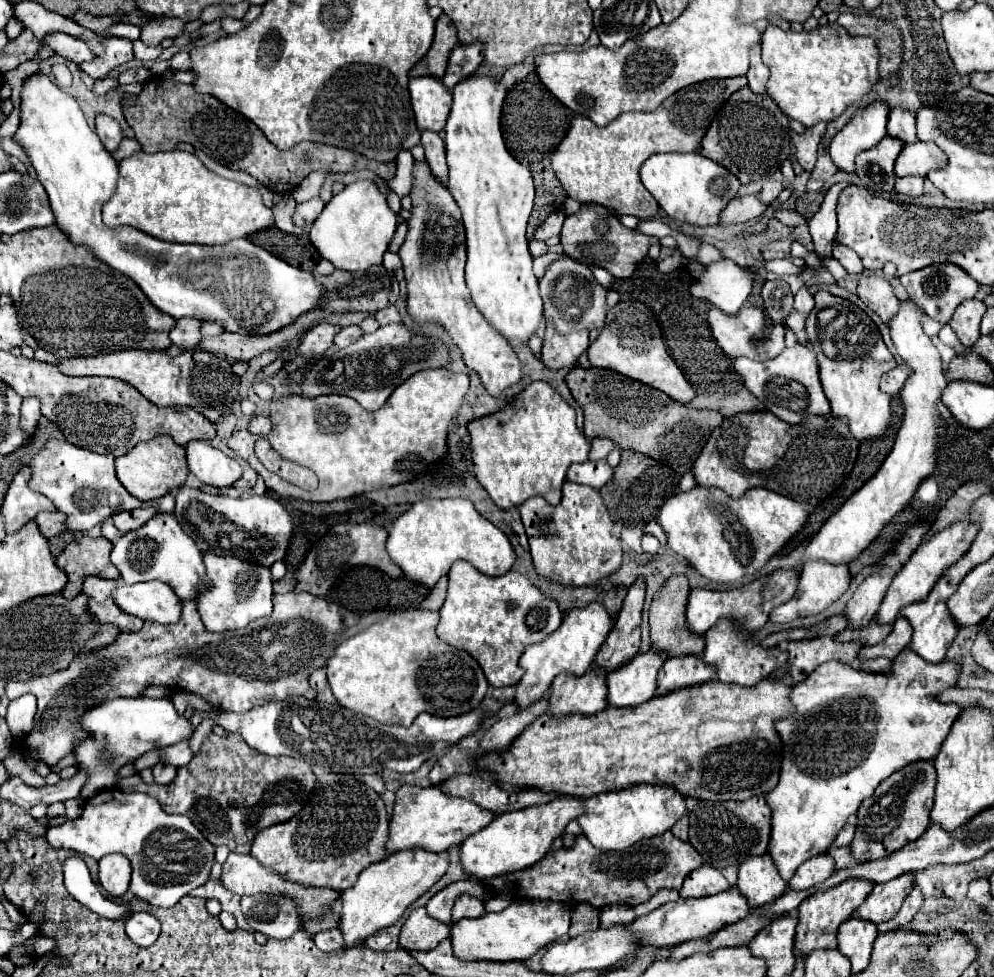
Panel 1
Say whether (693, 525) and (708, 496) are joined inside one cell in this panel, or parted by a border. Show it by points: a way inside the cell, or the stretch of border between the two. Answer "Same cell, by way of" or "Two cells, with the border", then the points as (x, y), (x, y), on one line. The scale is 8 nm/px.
Same cell, by way of (707, 515)

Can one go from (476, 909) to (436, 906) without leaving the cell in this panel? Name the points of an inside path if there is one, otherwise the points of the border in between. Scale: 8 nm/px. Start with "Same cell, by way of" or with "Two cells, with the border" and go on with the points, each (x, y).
Two cells, with the border (452, 922), (452, 910), (455, 901), (461, 895), (474, 895), (477, 896), (479, 899), (482, 899), (485, 903)

